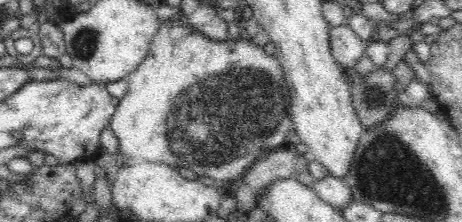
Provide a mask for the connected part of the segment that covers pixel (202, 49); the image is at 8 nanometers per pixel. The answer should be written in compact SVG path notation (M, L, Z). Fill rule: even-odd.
M173 19L171 23L166 24L165 21L161 21L160 27L152 40L148 55L132 73L127 75L126 80L126 93L118 100L118 107L116 107L114 115L110 117L111 123L108 127L118 141L115 156L126 156L128 161L132 159L133 162L144 161L168 164L174 170L179 171L180 175L184 175L184 178L202 180L206 177L212 180L224 181L233 186L259 157L264 156L268 151L274 150L275 147L281 149L288 146L286 136L293 125L289 116L289 87L286 85L280 62L275 55L268 56L262 46L252 44L252 42L245 39L236 41L230 36L227 42L212 41L200 34L198 30L192 30L186 22Z

